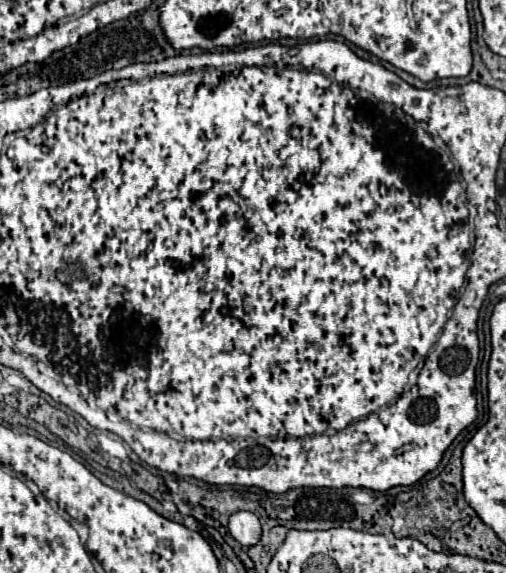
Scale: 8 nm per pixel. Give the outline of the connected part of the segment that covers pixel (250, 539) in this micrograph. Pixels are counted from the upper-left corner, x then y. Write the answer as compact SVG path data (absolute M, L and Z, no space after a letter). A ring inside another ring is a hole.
M245 510L233 512L229 518L229 532L239 544L253 546L261 538L259 518L253 512L245 512Z

